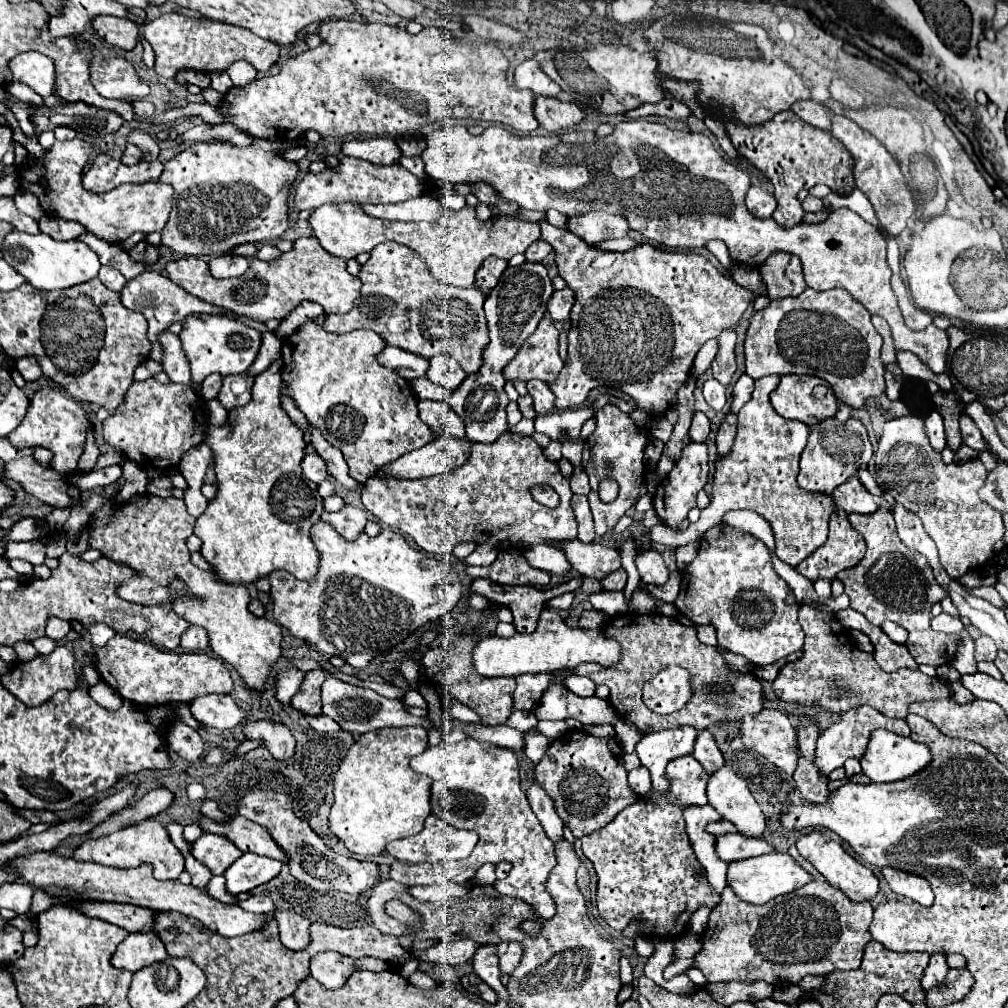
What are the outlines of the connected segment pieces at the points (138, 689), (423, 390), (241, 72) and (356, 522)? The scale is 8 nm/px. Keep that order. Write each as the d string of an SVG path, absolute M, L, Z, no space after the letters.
M117 634L105 648L95 650L93 664L117 694L137 704L167 704L171 700L193 702L205 694L229 694L233 680L219 658L203 652L169 652L131 636Z
M419 378L419 380L413 380L413 390L417 394L419 400L423 398L435 398L435 400L449 400L451 392L445 390L445 388L437 388L433 382L429 382L427 378Z
M235 62L233 66L227 68L227 74L229 74L233 86L243 86L257 78L257 70L249 62Z
M347 504L339 512L323 512L321 520L329 522L347 540L355 540L367 524L365 512L361 508L347 506Z

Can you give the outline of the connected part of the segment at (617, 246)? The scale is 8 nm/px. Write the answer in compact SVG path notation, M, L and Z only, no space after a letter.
M625 236L623 240L609 240L607 244L603 242L599 248L603 248L603 250L633 250L633 246L637 246L637 242L639 240L635 240L631 236Z

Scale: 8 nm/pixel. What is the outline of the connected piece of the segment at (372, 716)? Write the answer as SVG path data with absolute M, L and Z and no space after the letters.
M329 678L329 680L323 682L321 700L323 700L323 714L327 714L335 722L339 722L341 728L347 730L347 732L351 732L351 734L365 734L365 732L373 732L373 730L389 728L389 726L399 726L399 728L423 726L425 730L435 728L435 722L429 716L417 718L417 716L409 714L405 710L405 706L401 704L401 700L385 698L385 696L377 694L375 690L361 688L361 686L353 686L353 684L341 682L337 678Z

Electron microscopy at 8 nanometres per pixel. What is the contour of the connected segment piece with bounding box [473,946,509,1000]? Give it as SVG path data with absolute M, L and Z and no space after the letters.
M481 946L477 948L475 956L473 956L473 968L475 968L475 974L485 980L497 994L499 998L507 1000L507 990L503 988L501 980L499 980L499 968L497 968L497 952L495 952L495 946Z

